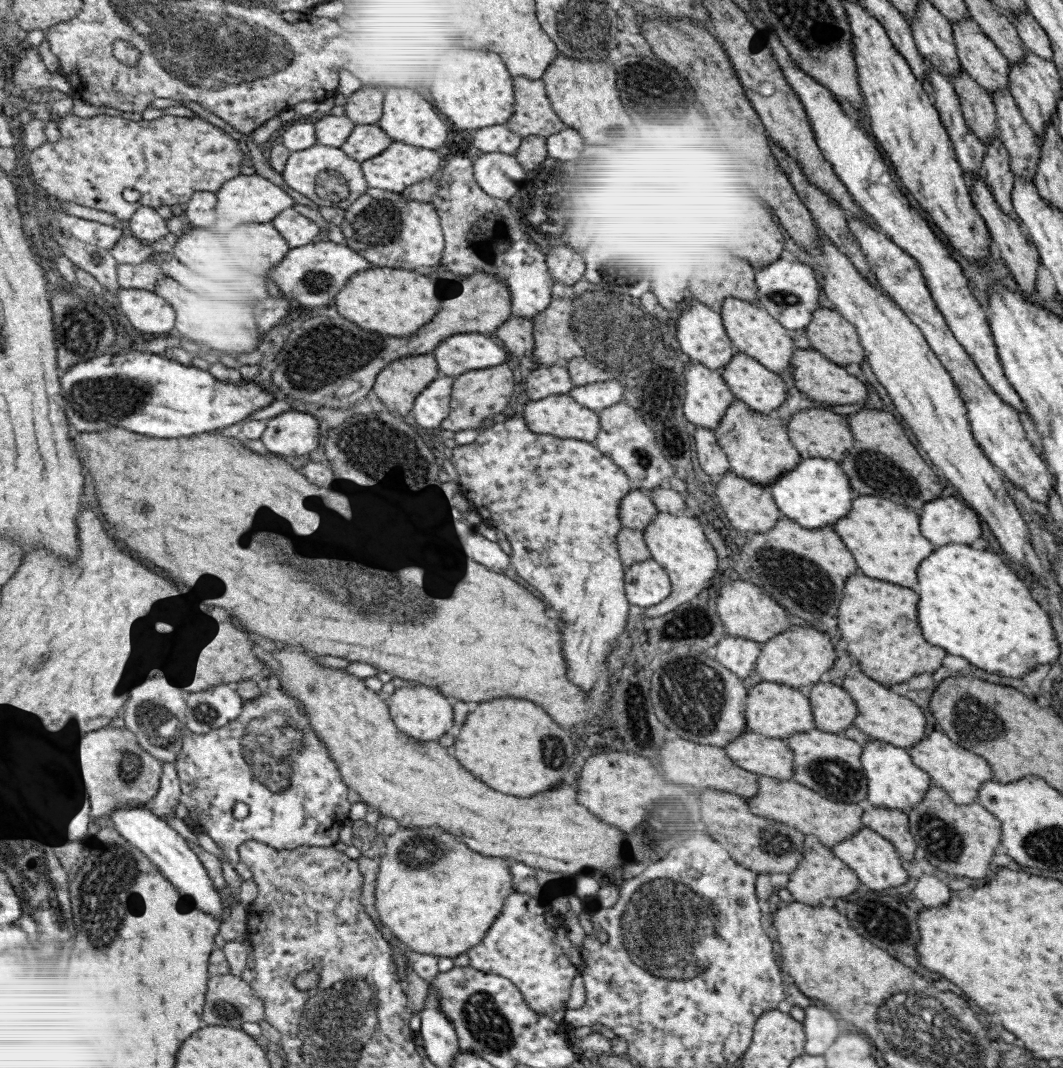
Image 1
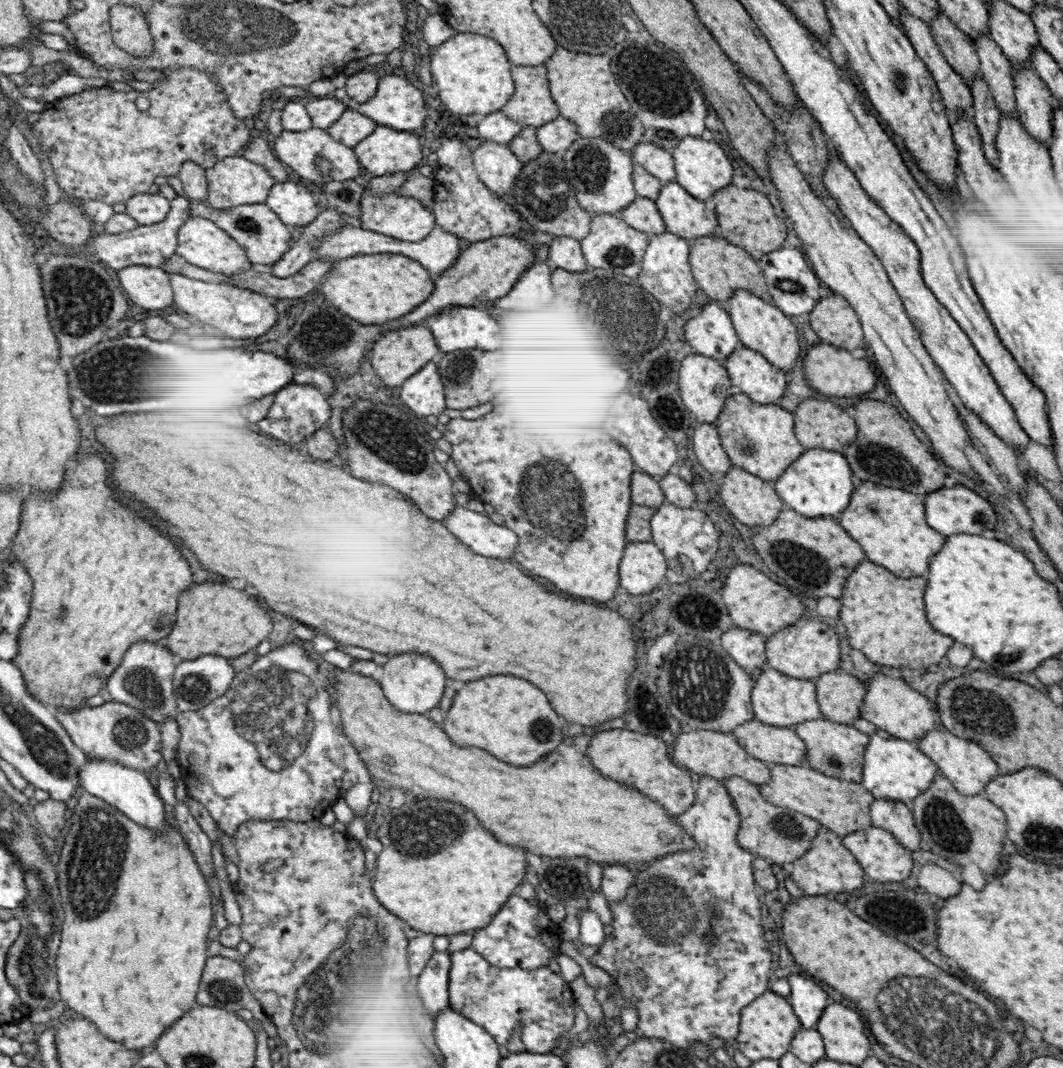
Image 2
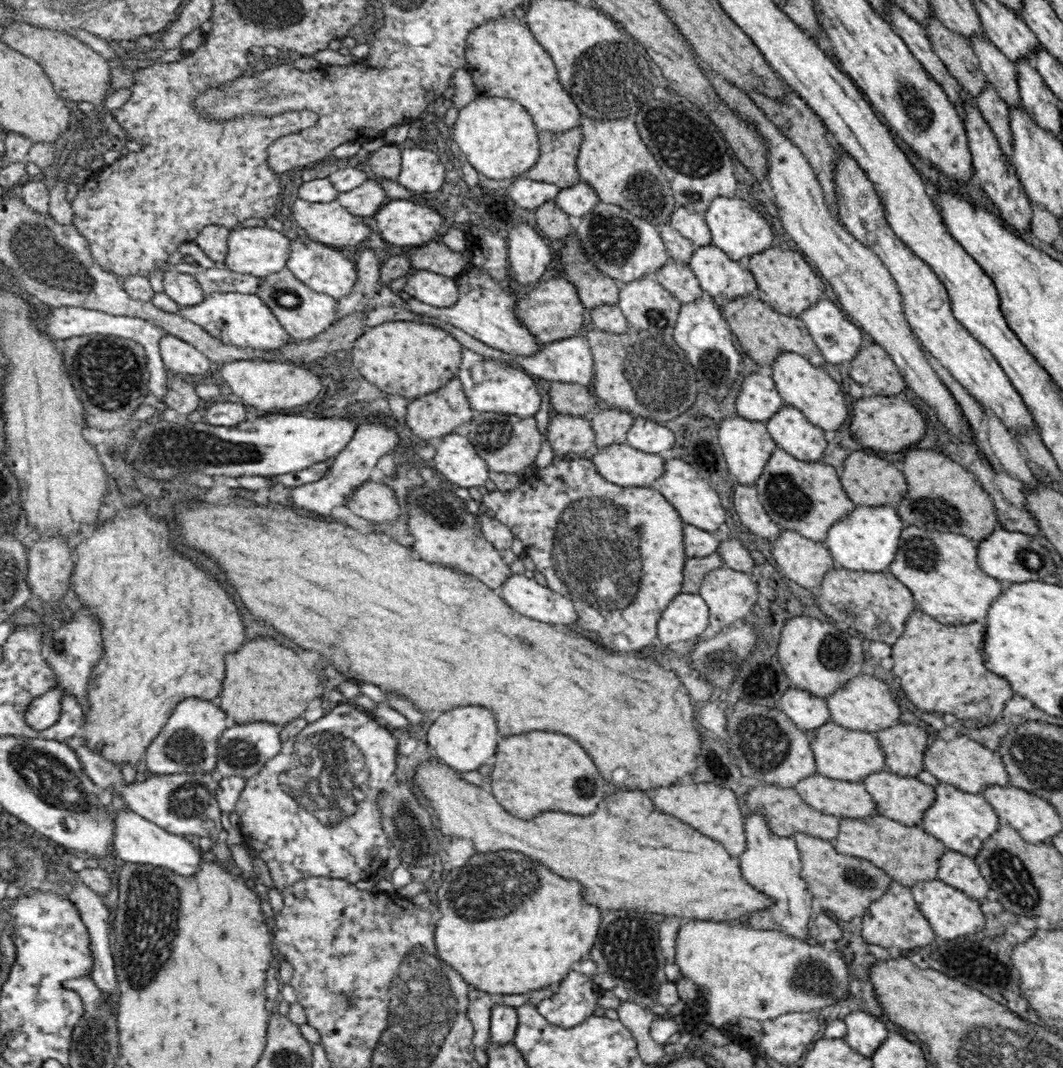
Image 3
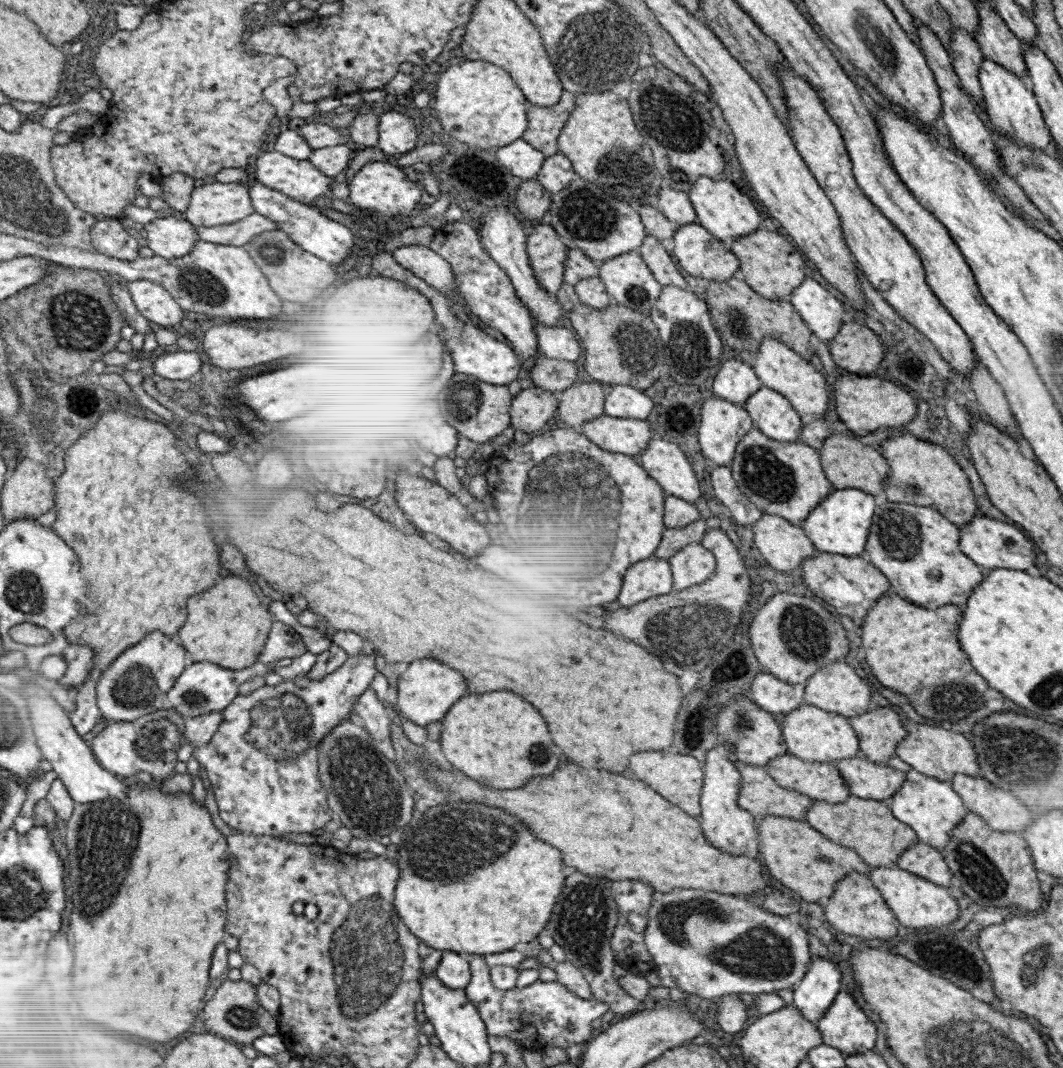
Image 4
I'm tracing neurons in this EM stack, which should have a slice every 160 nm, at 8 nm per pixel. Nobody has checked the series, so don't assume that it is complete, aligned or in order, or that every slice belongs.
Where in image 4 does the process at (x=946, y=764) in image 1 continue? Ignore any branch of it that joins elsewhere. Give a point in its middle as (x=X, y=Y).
(x=999, y=809)

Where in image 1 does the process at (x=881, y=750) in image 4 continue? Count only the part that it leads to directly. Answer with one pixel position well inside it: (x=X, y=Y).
(x=833, y=711)

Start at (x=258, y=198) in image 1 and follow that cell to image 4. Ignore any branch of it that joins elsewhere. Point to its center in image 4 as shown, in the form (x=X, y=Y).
(x=213, y=204)

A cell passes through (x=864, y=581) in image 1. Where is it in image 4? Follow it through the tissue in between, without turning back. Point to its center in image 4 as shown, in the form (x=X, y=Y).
(x=912, y=650)

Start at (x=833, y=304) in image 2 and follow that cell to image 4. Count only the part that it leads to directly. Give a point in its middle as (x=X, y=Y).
(x=854, y=348)

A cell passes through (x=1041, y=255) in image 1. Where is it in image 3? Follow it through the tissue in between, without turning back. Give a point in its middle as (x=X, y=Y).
(x=1041, y=164)

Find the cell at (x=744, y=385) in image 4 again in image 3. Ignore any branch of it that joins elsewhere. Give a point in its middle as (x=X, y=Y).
(x=758, y=400)

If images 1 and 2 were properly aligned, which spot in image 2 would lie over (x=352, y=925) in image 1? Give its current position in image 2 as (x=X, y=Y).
(x=344, y=904)

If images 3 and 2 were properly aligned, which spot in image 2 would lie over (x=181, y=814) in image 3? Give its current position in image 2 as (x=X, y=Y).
(x=130, y=741)

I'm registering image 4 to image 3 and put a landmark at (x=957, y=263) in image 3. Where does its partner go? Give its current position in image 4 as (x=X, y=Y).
(x=933, y=241)

